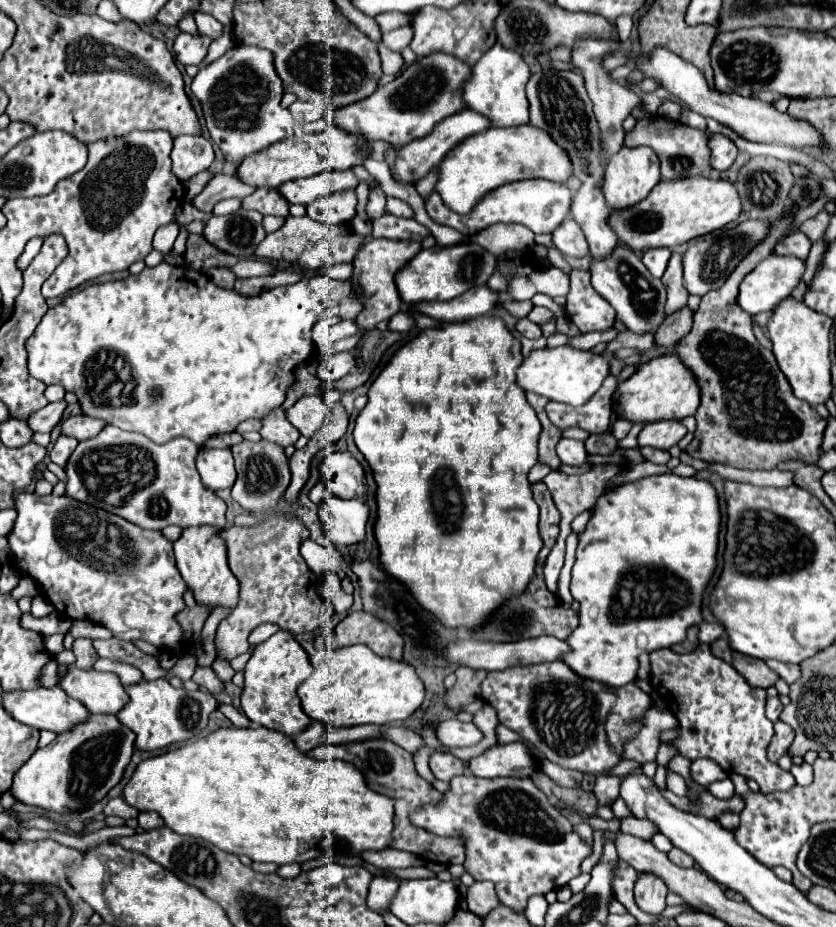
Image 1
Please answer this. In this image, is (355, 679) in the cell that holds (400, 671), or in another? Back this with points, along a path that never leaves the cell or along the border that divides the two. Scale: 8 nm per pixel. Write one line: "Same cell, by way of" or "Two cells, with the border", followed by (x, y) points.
Same cell, by way of (370, 665), (359, 670)

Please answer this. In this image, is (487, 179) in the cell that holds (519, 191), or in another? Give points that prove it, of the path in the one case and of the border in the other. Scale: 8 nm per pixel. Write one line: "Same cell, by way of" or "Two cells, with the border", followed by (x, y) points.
Two cells, with the border (468, 214), (487, 192), (501, 187), (503, 184), (528, 179), (543, 179), (558, 183)

